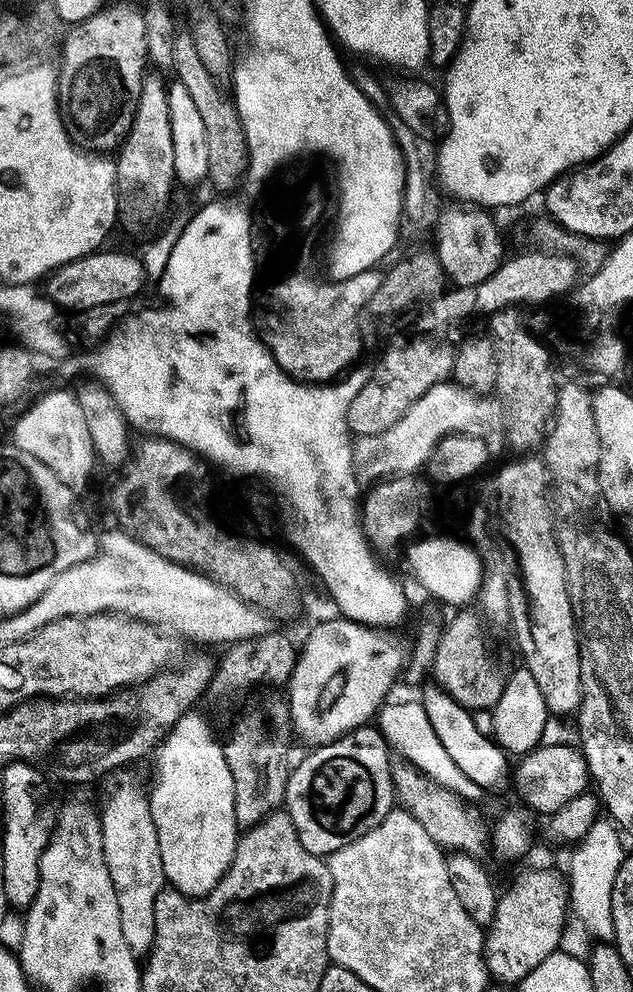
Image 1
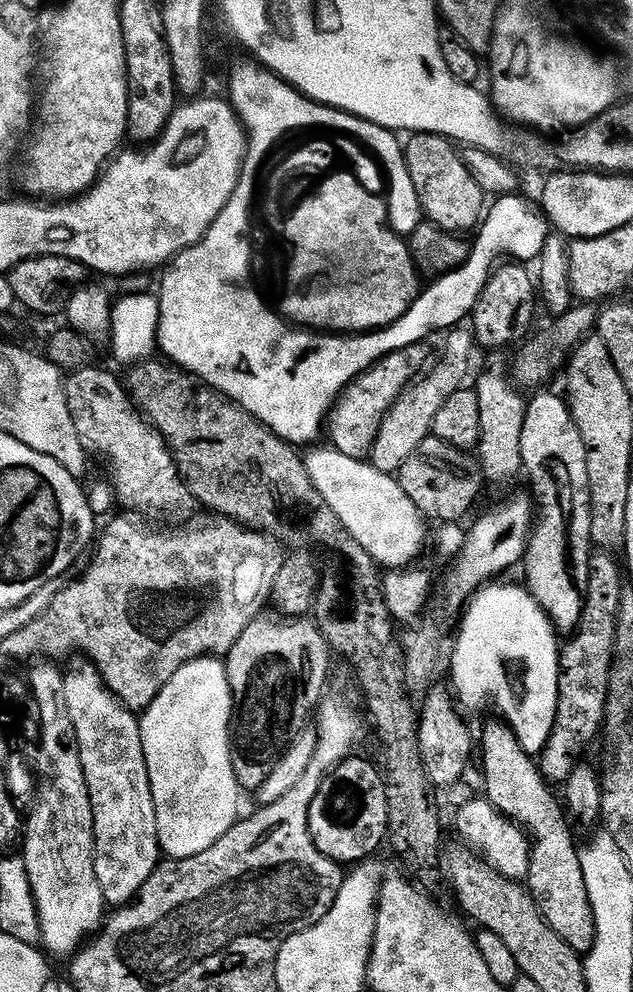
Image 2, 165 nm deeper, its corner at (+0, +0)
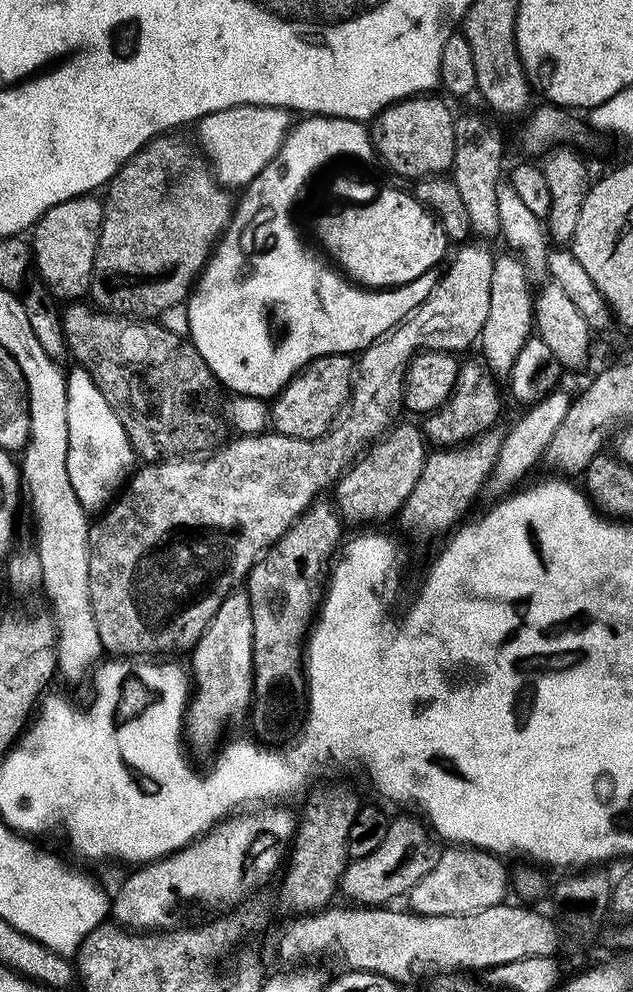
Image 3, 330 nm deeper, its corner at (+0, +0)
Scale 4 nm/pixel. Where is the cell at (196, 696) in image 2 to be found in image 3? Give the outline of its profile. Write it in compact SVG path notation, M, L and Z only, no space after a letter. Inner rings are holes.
M234 590L218 606L214 618L206 626L206 630L197 638L191 649L192 668L190 664L190 680L194 685L186 709L186 736L196 744L208 744L220 732L220 724L224 724L235 712L249 707L252 696L252 635L254 634L254 618L250 610L248 593L244 590Z

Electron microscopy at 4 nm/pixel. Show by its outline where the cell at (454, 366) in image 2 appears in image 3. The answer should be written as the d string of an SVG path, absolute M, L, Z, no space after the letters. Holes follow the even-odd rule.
M464 242L459 245L460 248L454 255L447 261L448 264L448 273L445 274L445 276L441 275L439 279L436 281L436 285L434 286L434 290L430 290L430 294L426 298L426 302L422 302L417 306L416 309L414 309L410 315L408 315L404 321L402 321L401 324L397 324L395 328L392 329L391 332L387 332L384 336L379 336L376 341L373 342L369 346L369 348L364 349L363 352L359 353L358 359L355 361L354 364L354 379L352 380L352 394L351 397L346 405L346 411L333 423L332 427L328 429L328 433L324 436L319 436L318 438L314 438L313 440L303 440L302 438L290 438L289 436L284 436L280 432L277 432L275 430L265 430L259 434L240 434L237 435L235 438L237 440L229 439L227 443L225 443L223 446L217 447L215 450L209 451L207 454L200 455L200 454L185 454L183 456L174 456L171 458L165 458L159 462L148 462L143 465L144 469L141 470L140 473L137 471L135 475L131 477L127 481L126 487L123 489L122 495L99 517L101 518L100 521L93 523L91 527L88 529L88 553L90 554L90 574L88 575L88 581L90 582L90 602L92 603L92 609L94 610L94 622L98 626L98 638L100 639L100 647L101 649L104 649L107 653L115 654L117 657L120 658L144 658L147 657L149 654L156 654L152 652L172 652L175 650L175 648L185 648L185 650L191 649L193 645L195 645L197 638L204 633L206 630L206 626L210 622L210 618L214 618L214 614L218 610L218 606L222 606L222 602L234 591L234 589L237 587L236 584L245 579L247 577L248 572L251 568L253 568L257 562L257 560L260 559L261 555L268 551L269 548L272 547L272 544L274 541L276 541L277 538L287 528L289 528L294 521L301 516L303 512L305 512L306 509L308 509L315 500L318 499L318 497L321 494L327 493L324 492L327 490L329 491L330 486L335 485L336 482L340 479L340 476L343 475L345 471L347 471L348 467L354 460L356 460L357 457L363 453L364 449L368 447L369 444L377 441L380 439L381 436L384 435L385 432L388 431L389 428L393 427L397 423L398 417L396 415L399 414L399 412L402 412L402 405L404 402L404 375L406 374L406 370L408 369L408 363L412 361L413 358L416 357L416 354L418 352L451 352L453 354L460 354L460 351L463 350L463 348L468 348L477 343L480 339L480 331L482 330L482 326L486 326L486 314L490 314L490 274L492 273L492 261L494 259L494 252L491 252L490 249L487 248L487 243L484 242L476 242L480 244L472 244L473 242Z

